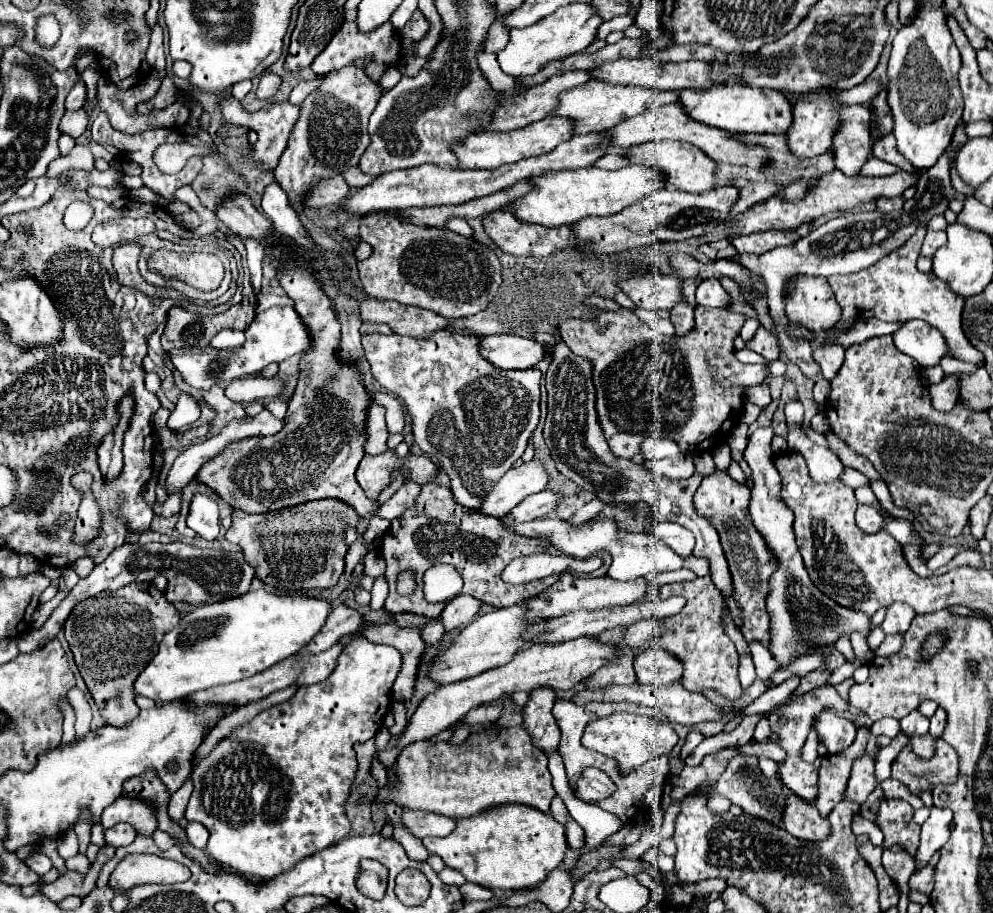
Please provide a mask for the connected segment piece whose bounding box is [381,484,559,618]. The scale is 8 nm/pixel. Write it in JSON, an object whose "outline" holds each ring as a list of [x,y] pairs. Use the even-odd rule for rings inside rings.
{"outline":[[[425,484],[417,504],[411,506],[409,510],[405,510],[399,518],[395,518],[391,522],[389,532],[391,534],[383,536],[381,554],[387,562],[387,582],[389,582],[389,596],[385,600],[385,608],[391,614],[413,612],[413,614],[421,614],[427,618],[437,618],[443,612],[445,602],[429,604],[423,596],[423,574],[425,574],[425,570],[435,566],[435,564],[441,564],[441,562],[455,566],[457,572],[463,576],[465,586],[463,586],[461,594],[471,594],[473,598],[485,600],[487,604],[491,604],[495,608],[513,606],[523,598],[537,596],[559,580],[559,576],[547,576],[547,578],[519,584],[519,586],[503,582],[501,572],[511,560],[521,558],[523,554],[531,556],[535,552],[545,552],[547,548],[551,548],[551,544],[547,540],[541,540],[541,538],[517,536],[517,534],[505,530],[497,518],[487,516],[487,514],[475,514],[471,510],[461,508],[453,500],[451,490],[443,488],[439,484]],[[409,566],[415,568],[419,586],[411,598],[403,598],[395,590],[395,580],[397,580],[397,574]]]}

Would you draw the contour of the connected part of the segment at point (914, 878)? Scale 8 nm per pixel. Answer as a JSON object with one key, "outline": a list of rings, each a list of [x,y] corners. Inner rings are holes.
{"outline":[[[936,852],[931,858],[931,864],[919,872],[913,872],[911,878],[909,878],[909,890],[915,890],[915,892],[921,892],[925,896],[931,894],[933,890],[933,866],[937,864],[940,858],[940,853]]]}

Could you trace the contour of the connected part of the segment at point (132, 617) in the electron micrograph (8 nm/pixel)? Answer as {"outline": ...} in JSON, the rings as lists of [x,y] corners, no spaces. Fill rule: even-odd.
{"outline":[[[129,584],[117,592],[101,592],[93,598],[79,602],[69,618],[65,620],[65,640],[75,656],[75,664],[99,708],[99,714],[107,724],[123,726],[139,714],[139,706],[135,704],[133,684],[141,670],[153,660],[159,650],[159,642],[163,640],[167,630],[173,630],[179,624],[179,612],[173,604],[169,604],[153,584]]]}

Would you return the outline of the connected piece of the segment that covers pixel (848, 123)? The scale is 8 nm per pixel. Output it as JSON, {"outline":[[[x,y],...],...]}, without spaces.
{"outline":[[[845,106],[841,110],[841,120],[841,132],[833,138],[835,166],[847,176],[857,178],[871,156],[871,112],[867,106]]]}

